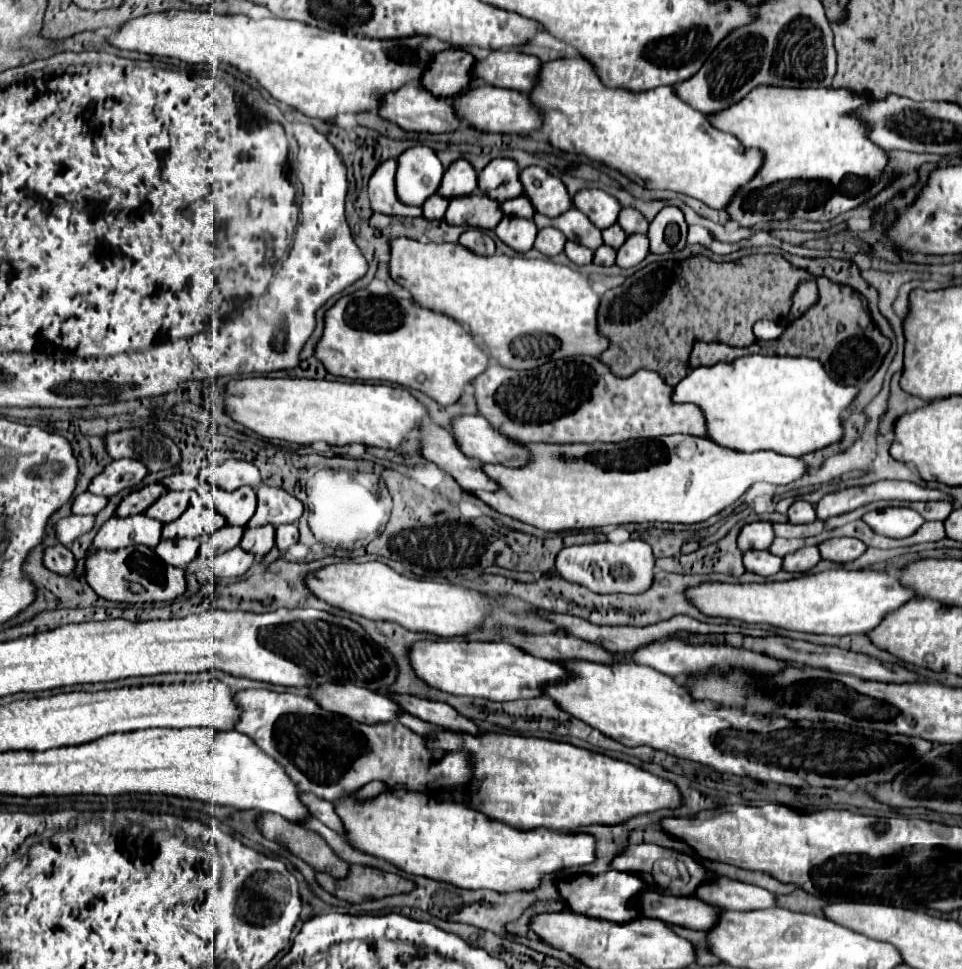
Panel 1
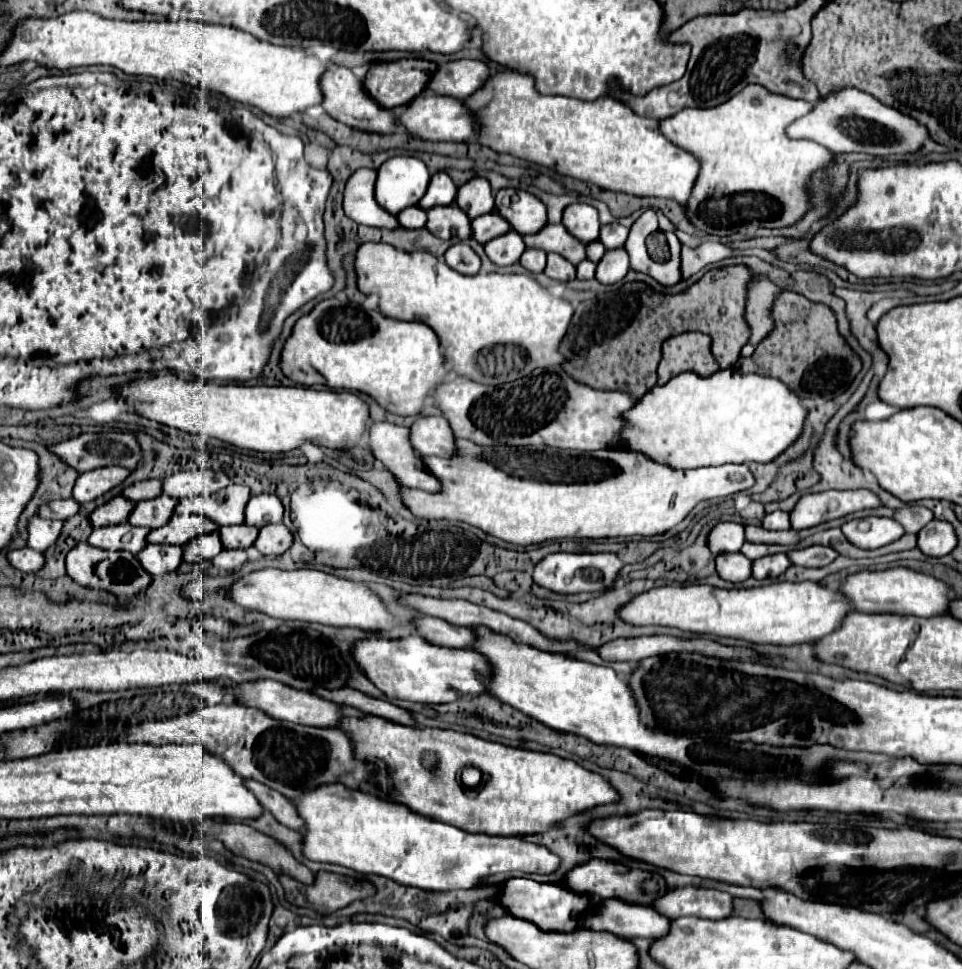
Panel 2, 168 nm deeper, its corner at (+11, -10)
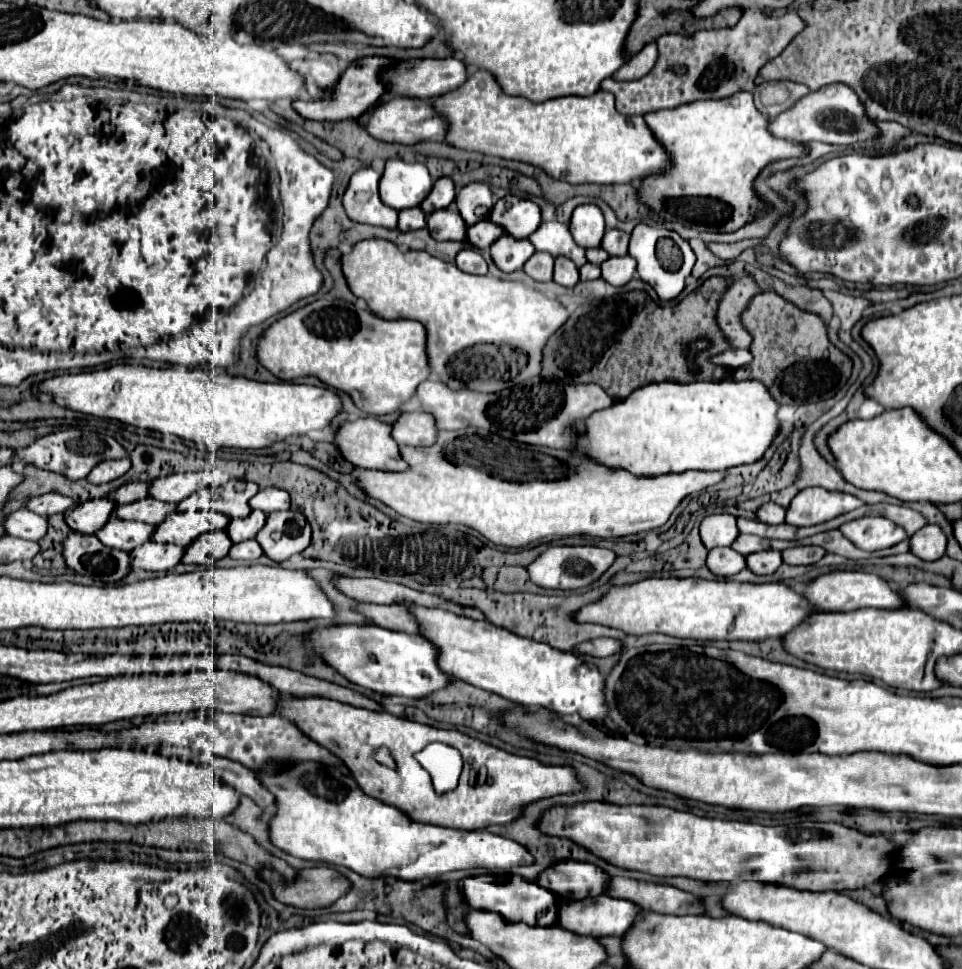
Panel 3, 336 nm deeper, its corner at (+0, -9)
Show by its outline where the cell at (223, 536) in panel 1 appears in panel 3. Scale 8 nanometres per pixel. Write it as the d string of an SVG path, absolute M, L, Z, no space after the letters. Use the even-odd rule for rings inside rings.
M226 530L206 532L204 536L198 536L186 550L182 564L204 564L212 566L216 560L224 558L228 550L232 548L232 540L226 534Z

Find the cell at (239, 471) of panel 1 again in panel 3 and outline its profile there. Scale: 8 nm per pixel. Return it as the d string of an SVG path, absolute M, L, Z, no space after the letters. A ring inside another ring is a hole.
M184 472L176 476L164 476L160 480L152 480L148 488L148 496L156 498L160 502L178 504L192 492L204 486L212 486L214 476L212 472Z

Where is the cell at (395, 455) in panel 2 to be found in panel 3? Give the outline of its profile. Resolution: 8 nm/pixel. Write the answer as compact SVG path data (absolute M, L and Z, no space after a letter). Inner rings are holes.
M366 416L366 418L358 418L354 422L344 422L334 434L334 438L336 438L334 444L340 450L340 454L344 456L344 460L354 464L356 468L390 470L390 472L408 470L408 464L402 460L402 456L398 452L398 444L390 436L390 430L392 430L390 424L384 424L372 416Z

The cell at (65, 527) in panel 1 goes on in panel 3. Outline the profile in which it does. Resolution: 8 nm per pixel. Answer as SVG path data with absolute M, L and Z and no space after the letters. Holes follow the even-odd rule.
M20 508L16 512L10 512L4 520L2 526L6 530L6 534L24 538L24 540L34 540L38 542L44 534L46 534L46 518L36 516L34 512Z

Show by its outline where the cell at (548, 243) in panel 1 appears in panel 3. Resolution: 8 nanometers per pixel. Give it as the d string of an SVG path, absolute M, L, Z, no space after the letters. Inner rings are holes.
M536 252L524 264L524 272L538 282L550 282L552 280L552 268L554 268L554 258L548 252Z

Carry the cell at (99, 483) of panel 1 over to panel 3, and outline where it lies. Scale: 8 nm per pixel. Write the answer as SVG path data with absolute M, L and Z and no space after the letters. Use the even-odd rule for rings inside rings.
M122 458L122 460L104 460L100 464L96 464L96 468L92 468L92 472L88 474L88 480L92 484L104 484L110 480L116 480L120 476L124 476L124 472L130 470L130 460Z

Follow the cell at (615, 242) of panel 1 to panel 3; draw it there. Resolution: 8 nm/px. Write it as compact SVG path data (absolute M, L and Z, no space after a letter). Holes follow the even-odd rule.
M588 248L588 250L586 250L586 260L588 260L590 264L598 264L598 266L600 266L600 264L602 264L604 260L608 260L608 258L610 258L610 256L608 256L602 248Z

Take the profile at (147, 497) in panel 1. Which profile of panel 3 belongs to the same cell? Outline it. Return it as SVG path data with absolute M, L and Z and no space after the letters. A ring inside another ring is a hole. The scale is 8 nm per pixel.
M108 498L86 500L84 504L76 504L68 512L64 512L64 522L74 532L94 534L96 530L100 530L112 518L114 508L116 508L116 504Z

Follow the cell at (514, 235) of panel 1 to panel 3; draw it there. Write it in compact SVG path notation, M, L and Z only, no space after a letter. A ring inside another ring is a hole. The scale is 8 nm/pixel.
M502 234L492 246L490 246L490 256L494 260L494 264L502 270L502 272L514 272L520 270L526 260L534 254L534 246L530 244L530 240L516 240L510 234Z

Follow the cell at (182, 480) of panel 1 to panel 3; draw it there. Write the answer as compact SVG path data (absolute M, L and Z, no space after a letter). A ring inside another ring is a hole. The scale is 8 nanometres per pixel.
M130 482L120 486L116 492L110 492L108 498L112 498L116 504L128 504L128 502L136 502L148 496L148 484L144 482Z

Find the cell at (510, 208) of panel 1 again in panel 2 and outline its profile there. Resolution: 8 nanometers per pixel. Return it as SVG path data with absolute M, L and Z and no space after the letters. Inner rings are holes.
M497 211L473 219L471 227L473 227L473 239L477 239L479 243L487 243L499 235L505 235L511 229L505 217L501 217Z

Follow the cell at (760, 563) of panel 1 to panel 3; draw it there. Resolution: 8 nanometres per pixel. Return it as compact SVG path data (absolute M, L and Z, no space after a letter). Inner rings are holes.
M712 548L706 556L706 566L716 576L732 576L746 568L744 556L734 552L732 548Z

